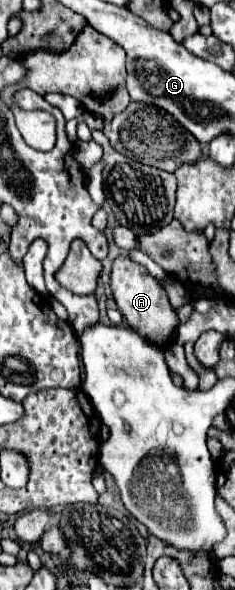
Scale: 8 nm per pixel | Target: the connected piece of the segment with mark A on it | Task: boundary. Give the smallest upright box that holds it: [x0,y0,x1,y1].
[110,255,178,347]

